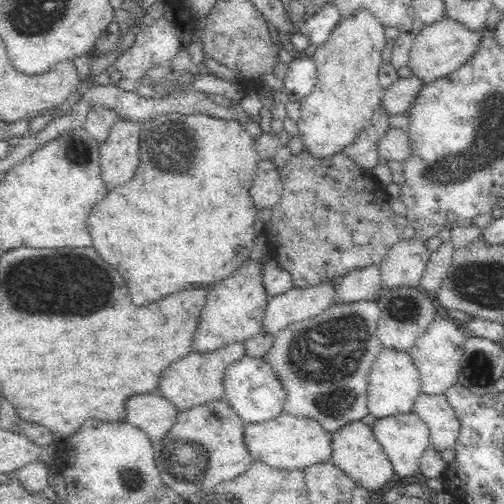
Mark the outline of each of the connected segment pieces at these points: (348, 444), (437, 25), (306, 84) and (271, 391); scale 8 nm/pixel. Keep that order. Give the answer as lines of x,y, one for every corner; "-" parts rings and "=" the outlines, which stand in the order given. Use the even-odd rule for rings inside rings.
360,420
349,422
333,433
332,441
334,455
330,462
348,473
357,485
371,492
380,491
397,474
382,443
378,441
372,424
365,424
=
446,16
442,20
424,25
418,32
407,60
408,66
412,73
420,75
426,83
442,78
473,58
483,48
488,36
493,36
493,28
488,22
479,27
470,27
=
302,56
287,64
287,71
283,78
282,92
289,96
290,101
299,101
310,94
318,78
318,71
314,59
=
246,355
233,362
226,370
224,389
226,389
224,398
248,423
278,416
284,411
284,404
288,400
288,387
266,355

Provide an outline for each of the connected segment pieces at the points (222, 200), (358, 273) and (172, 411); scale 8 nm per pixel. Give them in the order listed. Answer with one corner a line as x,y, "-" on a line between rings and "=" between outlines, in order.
170,112
153,115
143,122
140,132
140,166
138,166
136,174
132,176
130,182
114,186
106,194
106,198
102,198
102,202
98,202
94,206
94,210
88,218
88,230
92,232
94,248
102,254
102,258
108,264
112,264
126,278
130,292
132,292
132,298
134,298
134,302
138,302
138,306
157,301
162,296
172,294
174,290
182,290
182,288
186,288
186,284
204,286
206,283
230,276
234,270
242,266
242,263
250,256
250,250
253,248
257,237
254,228
256,228
256,211
258,208
250,190
260,161
257,138
252,137
245,124
236,120
217,118
212,114
201,114
200,112
198,114
=
369,264
351,270
342,276
336,302
353,301
354,299
378,299
383,291
382,264
=
138,393
126,402
126,421
142,427
151,440
163,437
178,420
178,405
164,393

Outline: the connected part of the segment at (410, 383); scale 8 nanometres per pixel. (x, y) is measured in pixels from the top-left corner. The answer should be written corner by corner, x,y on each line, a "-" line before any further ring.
384,347
376,357
368,378
367,407
378,419
414,409
417,396
422,393
418,365
408,351

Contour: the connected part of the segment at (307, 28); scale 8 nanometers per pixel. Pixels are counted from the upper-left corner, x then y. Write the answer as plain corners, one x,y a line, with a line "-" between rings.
329,4
319,9
314,17
308,18
308,24
301,25
298,21
295,21
295,23
298,27
298,32
307,36
312,44
320,46
329,40
329,37
333,34
332,30
342,20
343,17
340,12
333,4

